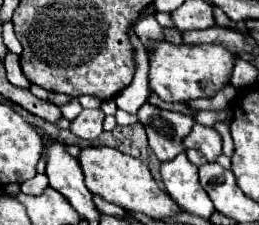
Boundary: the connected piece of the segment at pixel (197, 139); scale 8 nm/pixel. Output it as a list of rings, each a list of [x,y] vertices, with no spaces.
[[[194,124],[192,132],[184,136],[184,146],[200,150],[208,158],[208,162],[214,162],[216,156],[222,152],[222,138],[214,128]]]

